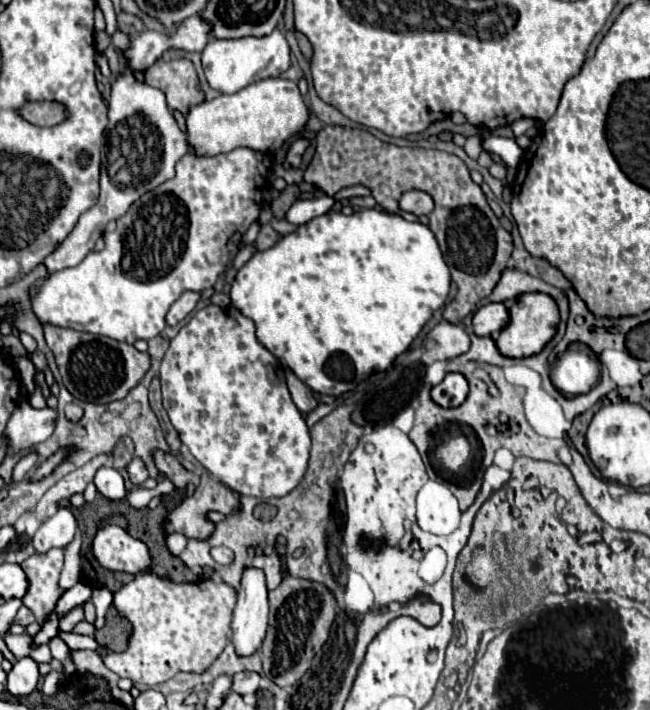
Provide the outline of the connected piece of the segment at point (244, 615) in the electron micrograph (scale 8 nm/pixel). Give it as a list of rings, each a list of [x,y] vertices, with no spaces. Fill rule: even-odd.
[[[245,568],[231,624],[231,644],[237,656],[253,656],[261,650],[267,630],[267,586],[257,568]]]

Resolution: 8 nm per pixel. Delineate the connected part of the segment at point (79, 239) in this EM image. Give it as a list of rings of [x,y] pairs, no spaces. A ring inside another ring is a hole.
[[[131,72],[119,76],[111,88],[109,100],[109,126],[103,144],[103,168],[101,168],[101,194],[93,208],[89,208],[59,248],[45,258],[47,272],[59,272],[69,266],[77,266],[95,246],[111,220],[121,218],[129,206],[145,192],[171,180],[175,176],[175,164],[189,152],[187,136],[179,130],[173,112],[165,102],[165,94],[133,78]]]

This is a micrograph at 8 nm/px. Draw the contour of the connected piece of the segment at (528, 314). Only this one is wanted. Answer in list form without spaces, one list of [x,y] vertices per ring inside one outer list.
[[[539,292],[523,294],[519,302],[509,308],[509,314],[511,314],[511,320],[497,338],[497,348],[507,358],[525,358],[525,356],[539,354],[557,332],[559,310],[557,310],[555,300],[547,294],[539,294]]]

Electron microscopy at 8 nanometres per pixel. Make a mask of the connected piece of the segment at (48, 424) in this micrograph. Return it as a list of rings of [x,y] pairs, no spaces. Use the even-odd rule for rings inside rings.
[[[21,400],[5,428],[7,454],[17,454],[39,442],[45,442],[55,430],[55,420],[57,410],[51,408],[35,410],[29,406],[27,400]]]

